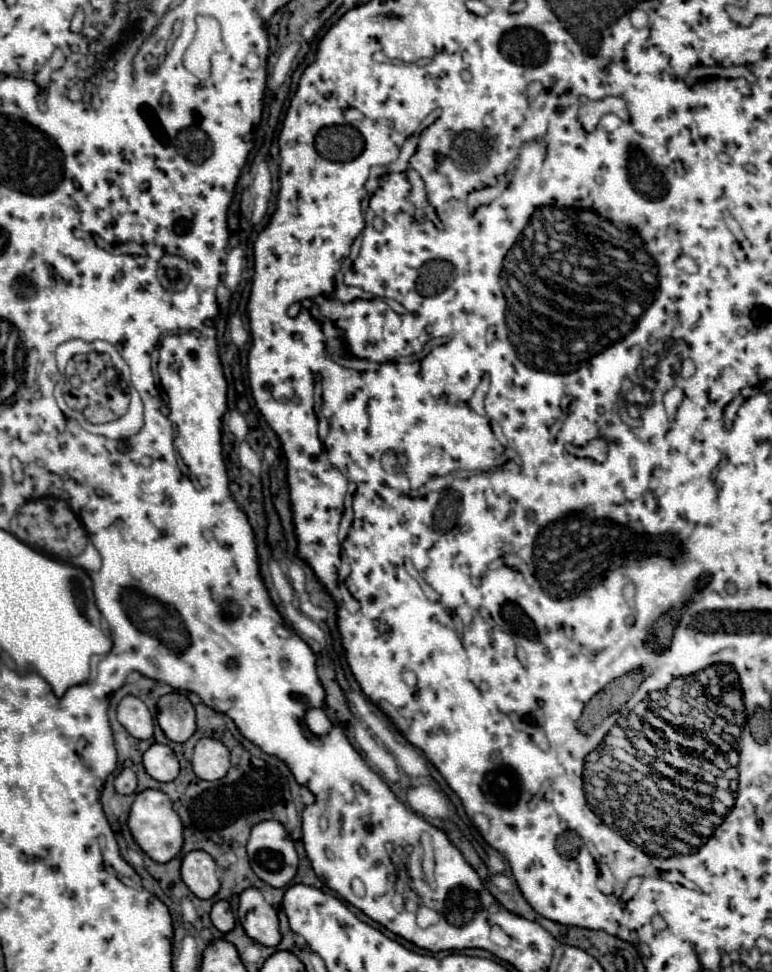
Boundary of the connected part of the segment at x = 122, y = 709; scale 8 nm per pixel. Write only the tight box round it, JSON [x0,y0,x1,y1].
[118,697,154,739]

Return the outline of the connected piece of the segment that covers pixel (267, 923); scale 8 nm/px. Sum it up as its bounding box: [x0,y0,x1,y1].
[238,887,282,947]

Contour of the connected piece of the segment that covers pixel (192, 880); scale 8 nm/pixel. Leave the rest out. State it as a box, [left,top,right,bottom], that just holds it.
[182,851,220,899]

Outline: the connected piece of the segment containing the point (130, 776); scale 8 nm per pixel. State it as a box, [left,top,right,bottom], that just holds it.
[114,769,138,795]

